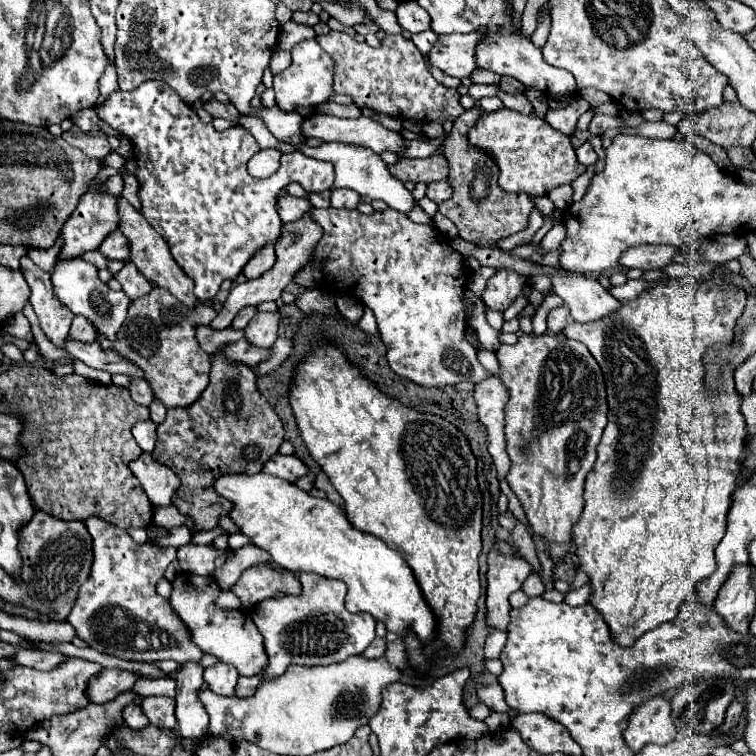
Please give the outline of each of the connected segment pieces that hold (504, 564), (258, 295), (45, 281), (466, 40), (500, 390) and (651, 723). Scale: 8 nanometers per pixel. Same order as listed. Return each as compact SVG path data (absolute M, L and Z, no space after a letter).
M496 549L488 553L486 623L490 629L508 631L508 623L510 623L508 597L522 587L524 579L530 573L532 567L520 557L520 553L516 553L516 557L500 557Z
M306 213L302 219L298 219L294 223L282 225L282 233L280 233L280 237L276 241L276 255L278 255L276 265L270 271L266 271L262 277L254 279L254 281L246 281L246 283L234 285L230 289L230 295L228 295L222 311L216 315L216 319L210 323L210 327L216 329L216 331L226 329L226 327L232 325L234 317L238 315L238 311L242 307L246 307L246 305L260 305L264 301L276 301L280 297L280 293L284 291L284 287L292 281L292 277L296 275L296 271L300 271L308 263L312 247L316 247L316 243L320 241L320 237L322 237L322 229L314 221L310 221L310 213Z
M28 255L20 259L20 271L30 287L30 303L40 319L42 331L56 347L62 347L64 339L68 337L70 323L74 319L72 311L56 299L50 273L36 267Z
M452 33L438 37L436 45L428 53L428 63L442 69L450 77L470 77L470 73L476 69L474 49L478 41L480 37L476 37L476 33Z
M490 375L476 385L474 401L478 405L478 419L488 433L488 451L494 459L498 479L504 479L510 469L504 441L504 405L508 403L508 391L504 391L504 385Z
M658 695L632 713L624 731L624 743L634 755L638 755L644 745L666 745L674 739L674 735L676 727L670 717L670 703Z

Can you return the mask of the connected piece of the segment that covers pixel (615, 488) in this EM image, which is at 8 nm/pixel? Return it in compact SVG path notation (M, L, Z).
M720 265L720 271L704 281L696 281L694 275L678 277L678 279L664 277L654 287L642 291L636 299L622 301L620 309L616 309L614 313L610 313L598 321L592 321L592 323L572 323L572 325L564 327L564 331L562 331L566 337L576 339L590 349L590 353L594 355L594 359L602 367L602 373L606 379L606 389L608 389L608 407L610 407L608 425L602 433L602 441L598 443L598 461L592 469L592 475L588 475L588 479L586 479L584 511L582 511L582 517L578 519L578 523L574 525L572 533L574 533L576 555L580 559L580 569L584 573L588 573L590 585L594 589L594 593L590 597L590 605L604 615L606 623L610 625L612 639L622 647L632 645L646 631L650 631L662 623L672 621L676 617L680 605L694 593L698 581L706 579L714 571L714 547L716 547L716 543L720 543L720 537L724 535L726 515L728 515L728 509L732 505L732 493L734 493L736 481L738 481L736 475L740 475L740 471L742 471L740 457L744 453L744 441L746 441L744 437L748 431L746 431L744 417L740 413L740 395L735 389L734 371L728 365L721 367L723 379L717 392L706 391L706 385L704 385L704 365L702 365L704 351L712 349L712 347L724 347L732 339L734 325L736 325L736 321L742 315L744 305L746 305L746 291L742 287L722 279L722 275L730 275L730 271L724 265Z

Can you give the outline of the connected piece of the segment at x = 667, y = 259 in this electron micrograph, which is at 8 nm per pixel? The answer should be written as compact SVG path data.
M638 245L638 247L630 247L622 253L620 265L638 267L642 271L662 269L664 265L672 263L672 257L676 253L678 253L678 249L670 247L670 245Z

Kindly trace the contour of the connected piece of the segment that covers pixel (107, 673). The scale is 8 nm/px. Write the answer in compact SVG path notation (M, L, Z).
M102 669L96 677L90 677L88 685L86 685L86 693L90 703L108 703L114 697L118 697L124 691L130 691L134 681L136 681L136 673L132 671L122 671L122 669Z

